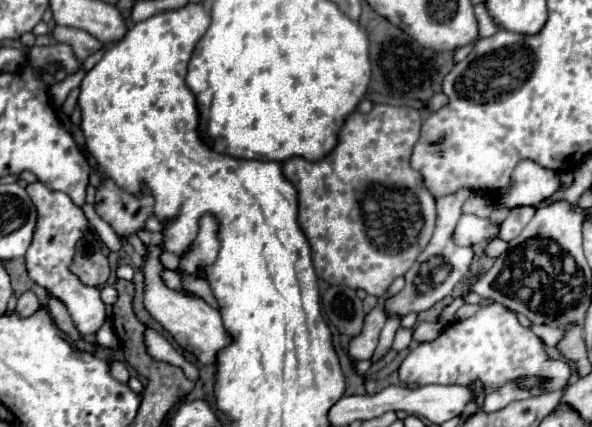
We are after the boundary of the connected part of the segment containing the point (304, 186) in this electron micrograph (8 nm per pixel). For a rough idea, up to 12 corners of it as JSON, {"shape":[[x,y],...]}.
{"shape":[[420,112],[282,162],[318,278],[382,296],[434,232]]}

